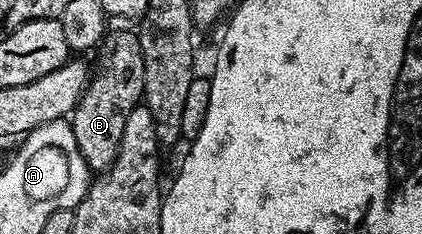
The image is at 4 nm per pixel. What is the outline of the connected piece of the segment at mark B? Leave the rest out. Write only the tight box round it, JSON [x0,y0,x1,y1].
[71,30,145,172]

